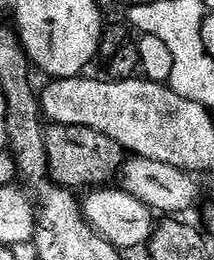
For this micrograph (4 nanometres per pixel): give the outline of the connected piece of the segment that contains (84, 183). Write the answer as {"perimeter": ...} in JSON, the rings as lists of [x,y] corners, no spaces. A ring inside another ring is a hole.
{"perimeter":[[[53,123],[44,128],[48,173],[53,183],[59,187],[77,189],[88,187],[96,189],[108,185],[112,178],[121,174],[126,162],[126,152],[114,137],[106,137],[106,133],[98,133],[94,129],[86,129],[82,125],[62,125]]]}

